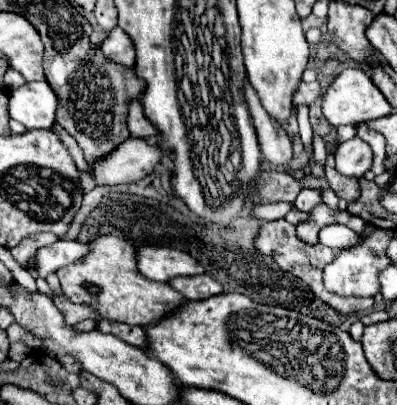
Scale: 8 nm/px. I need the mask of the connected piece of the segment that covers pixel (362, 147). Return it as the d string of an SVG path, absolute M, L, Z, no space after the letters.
M356 136L354 140L346 140L338 144L336 170L340 174L360 178L370 168L372 168L372 148L364 140Z

